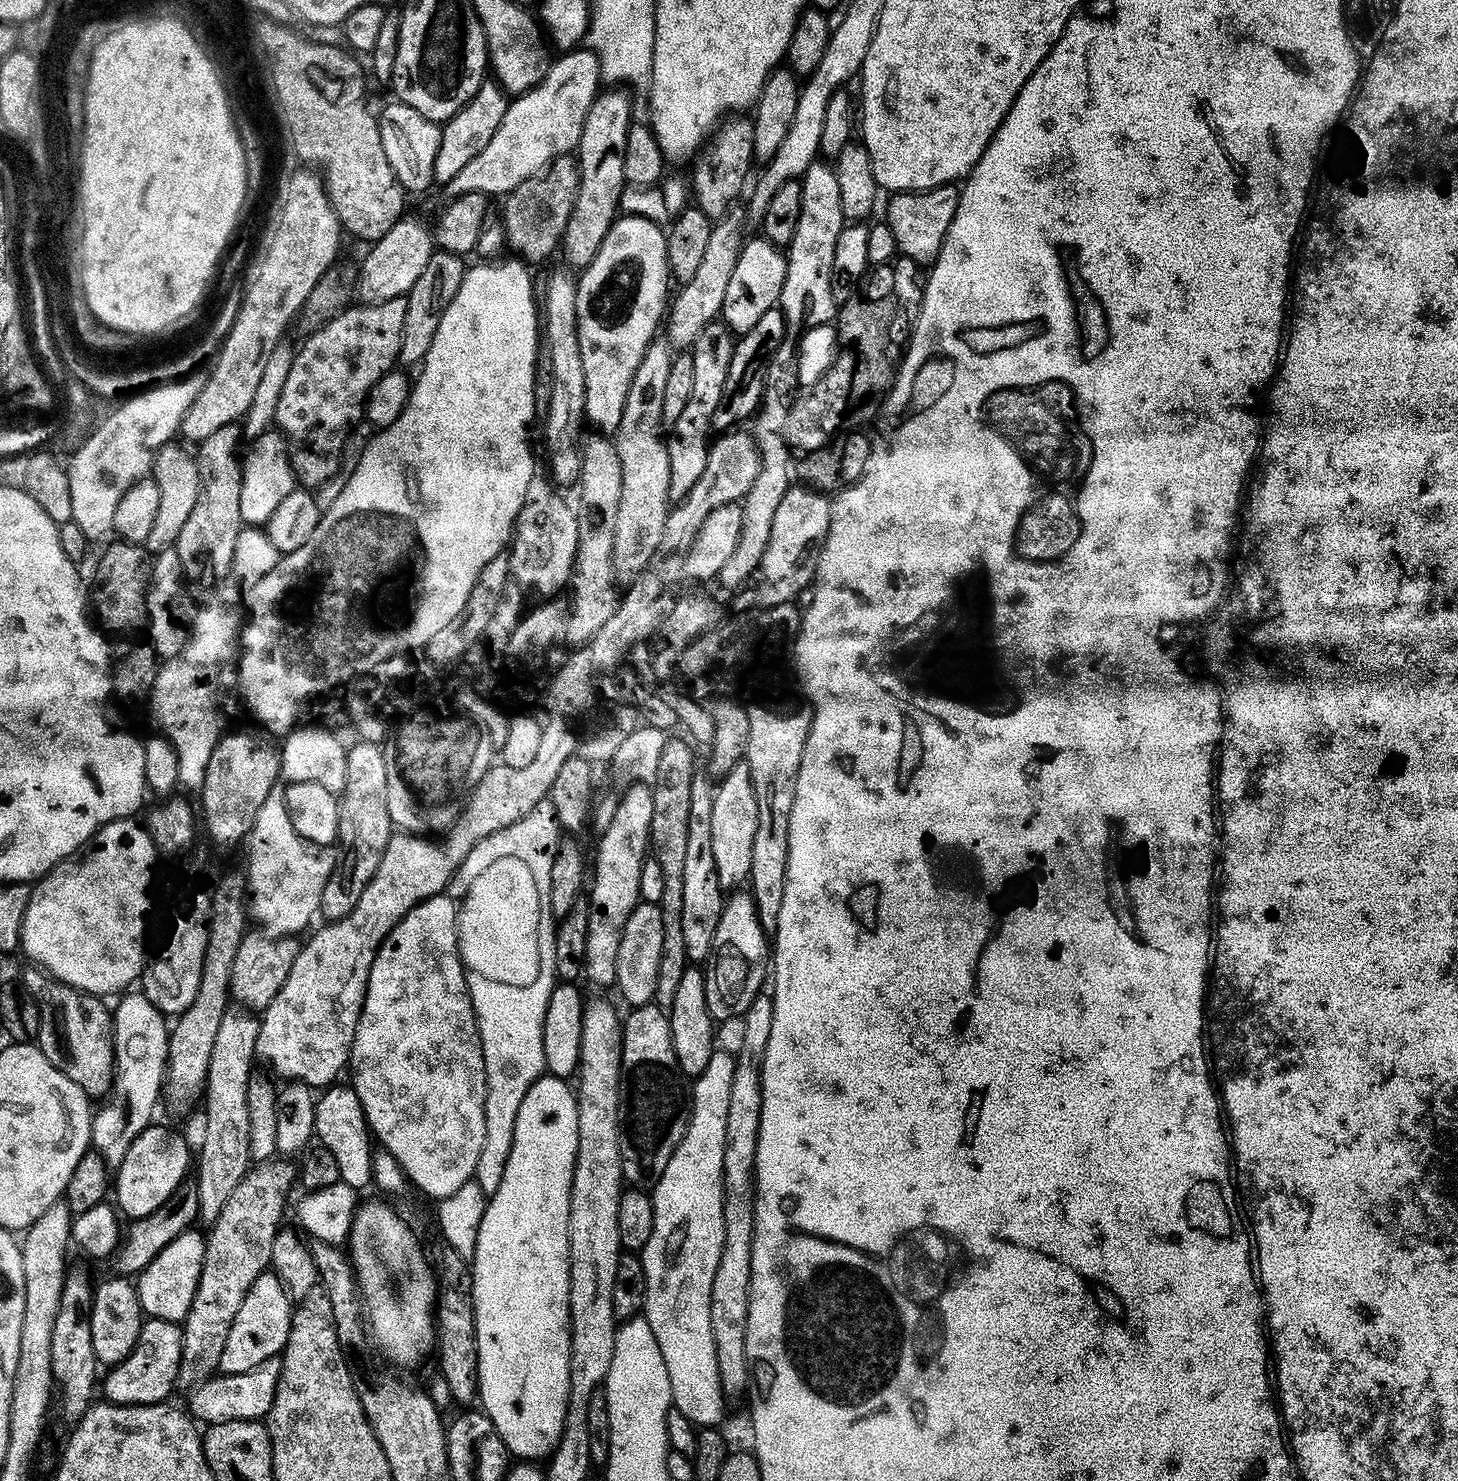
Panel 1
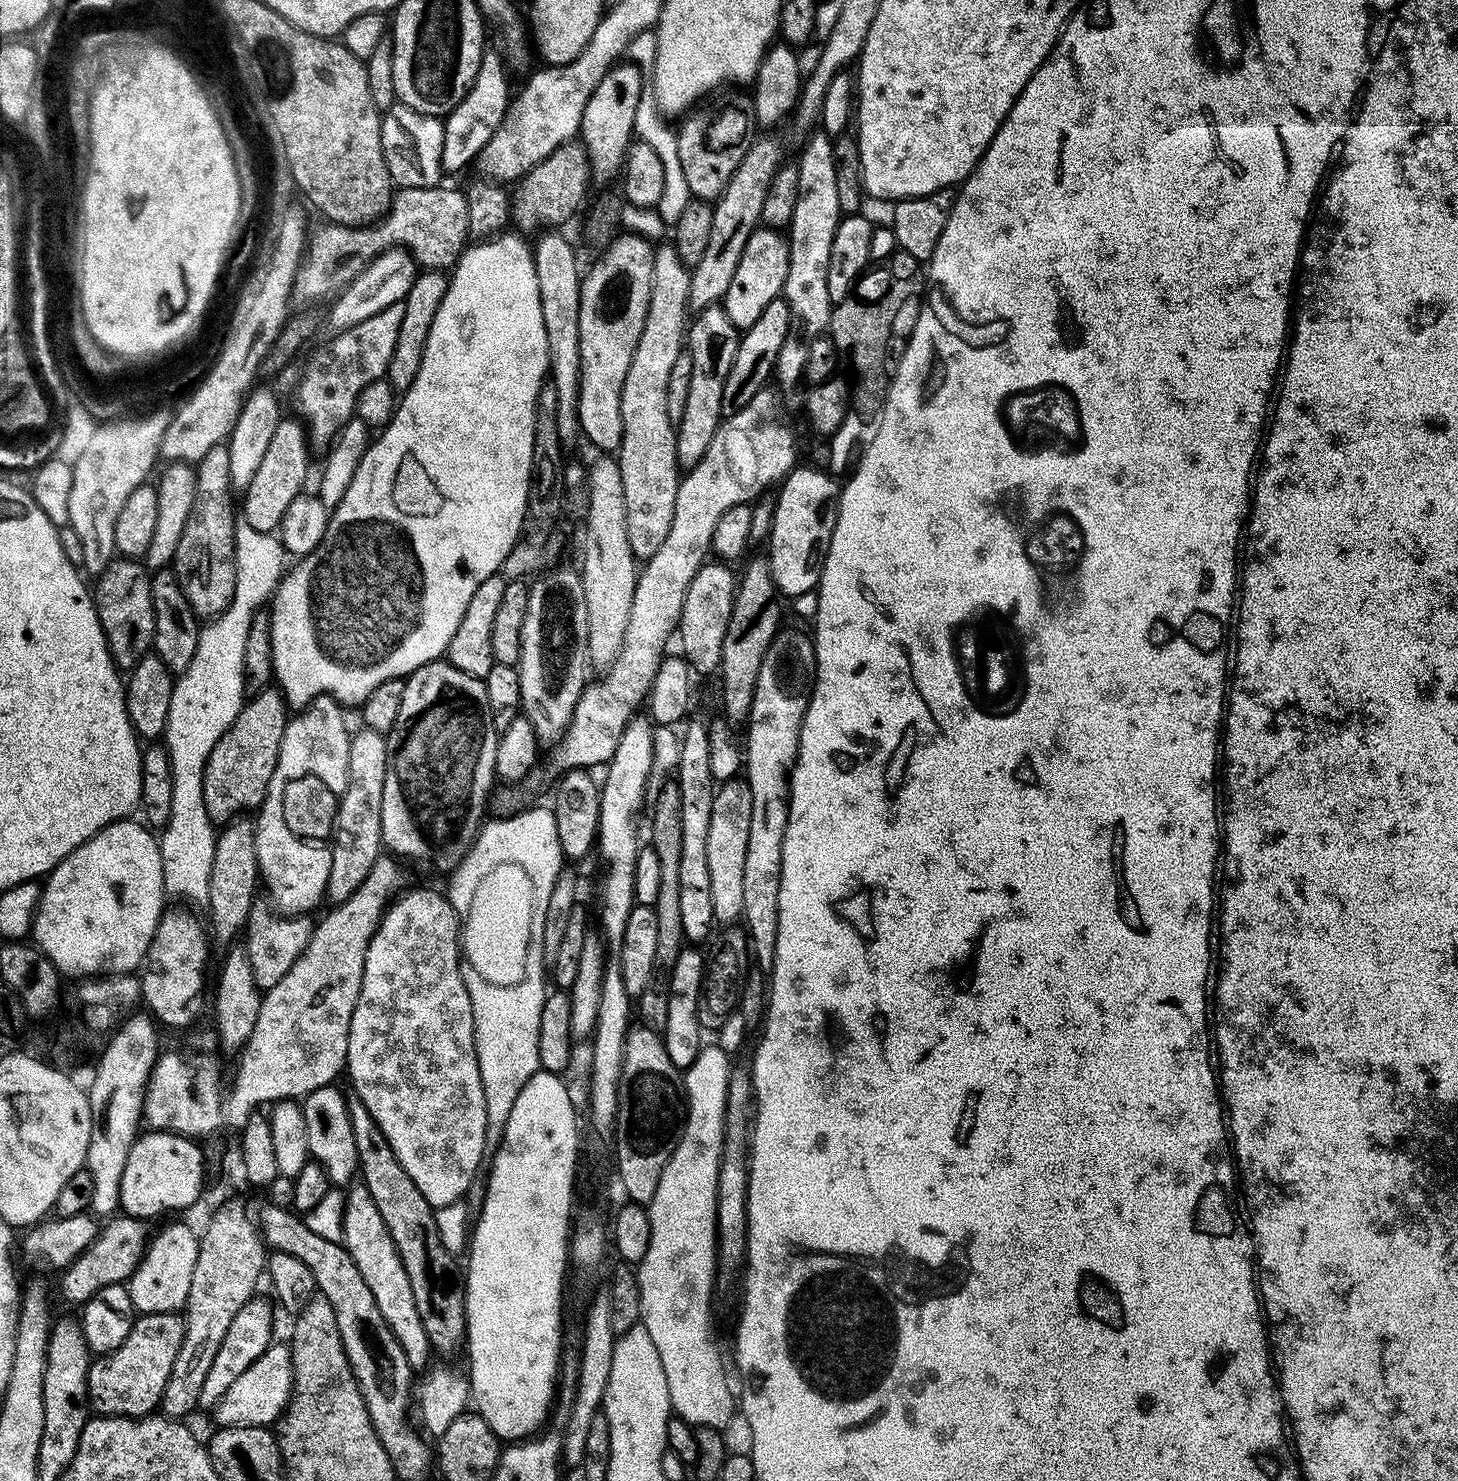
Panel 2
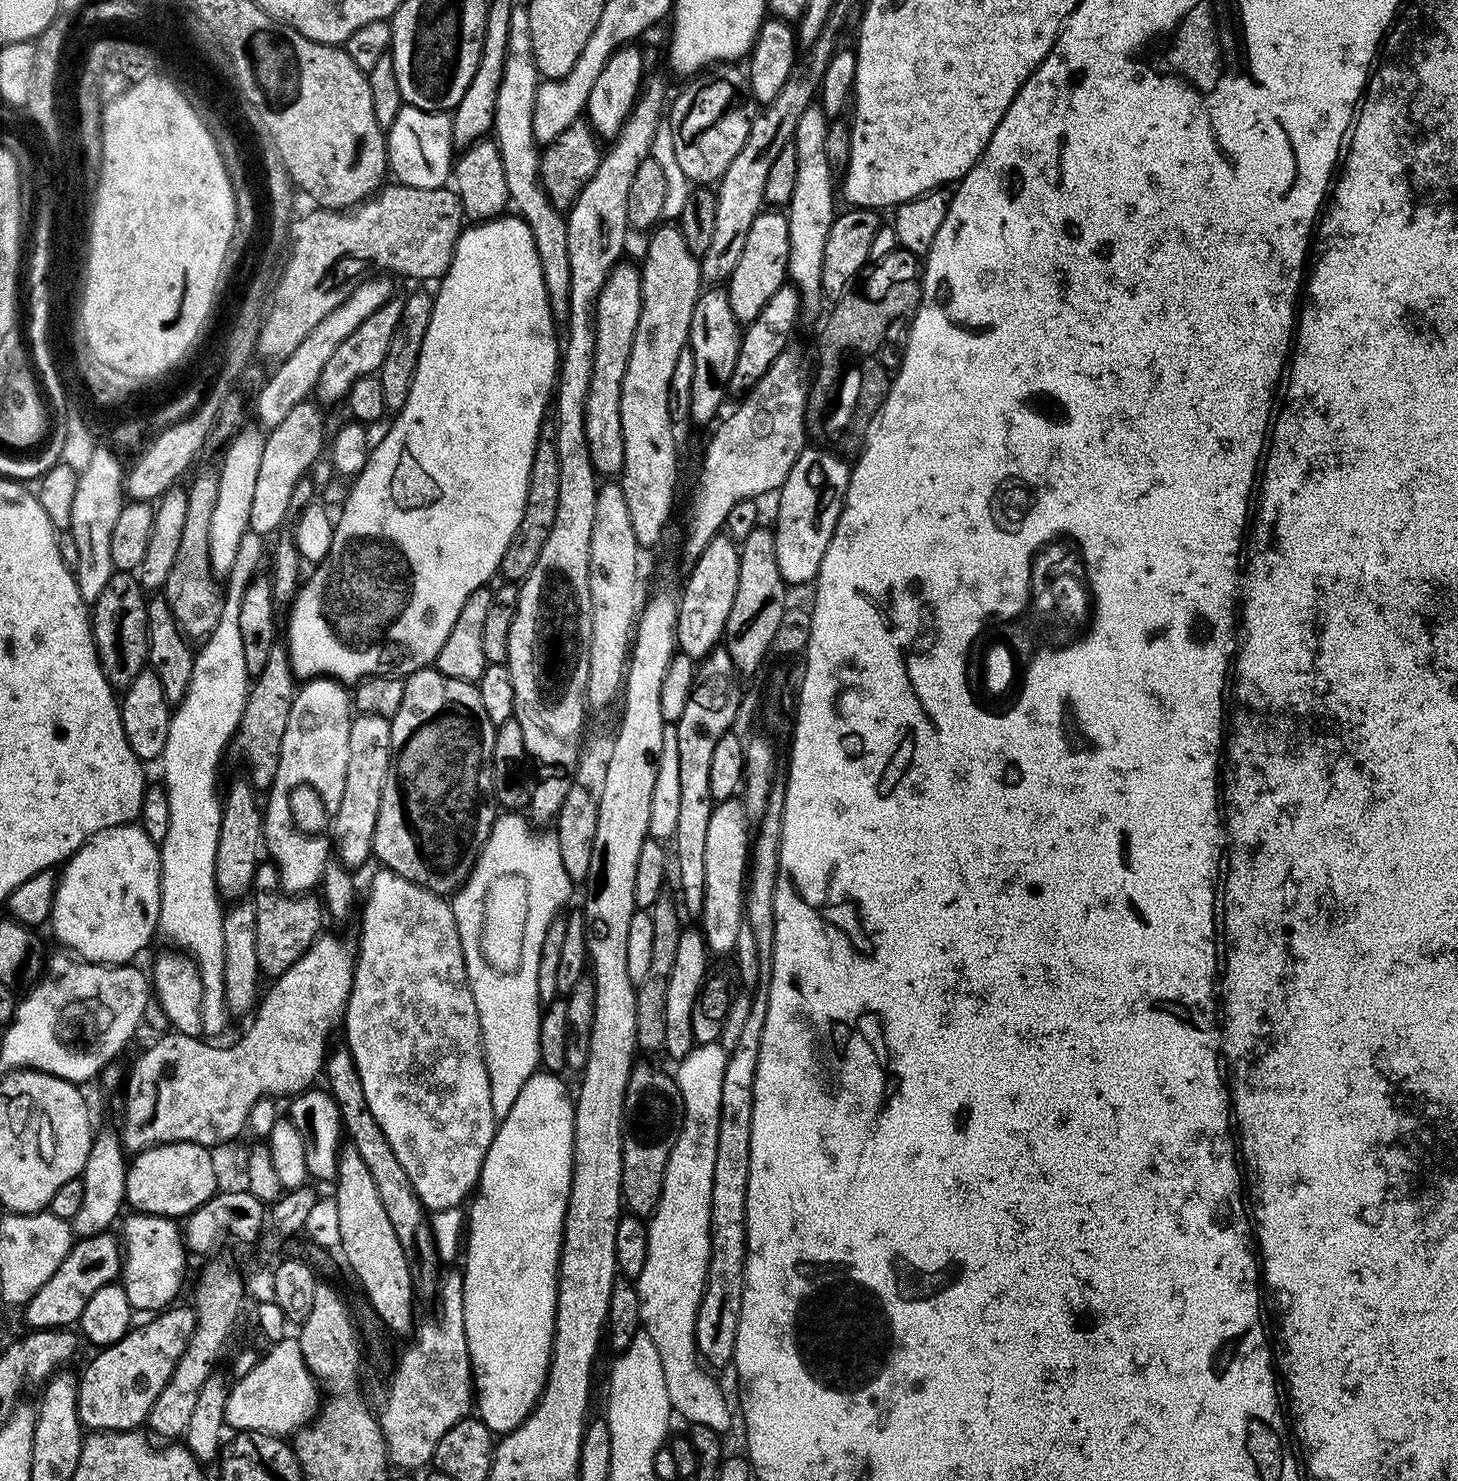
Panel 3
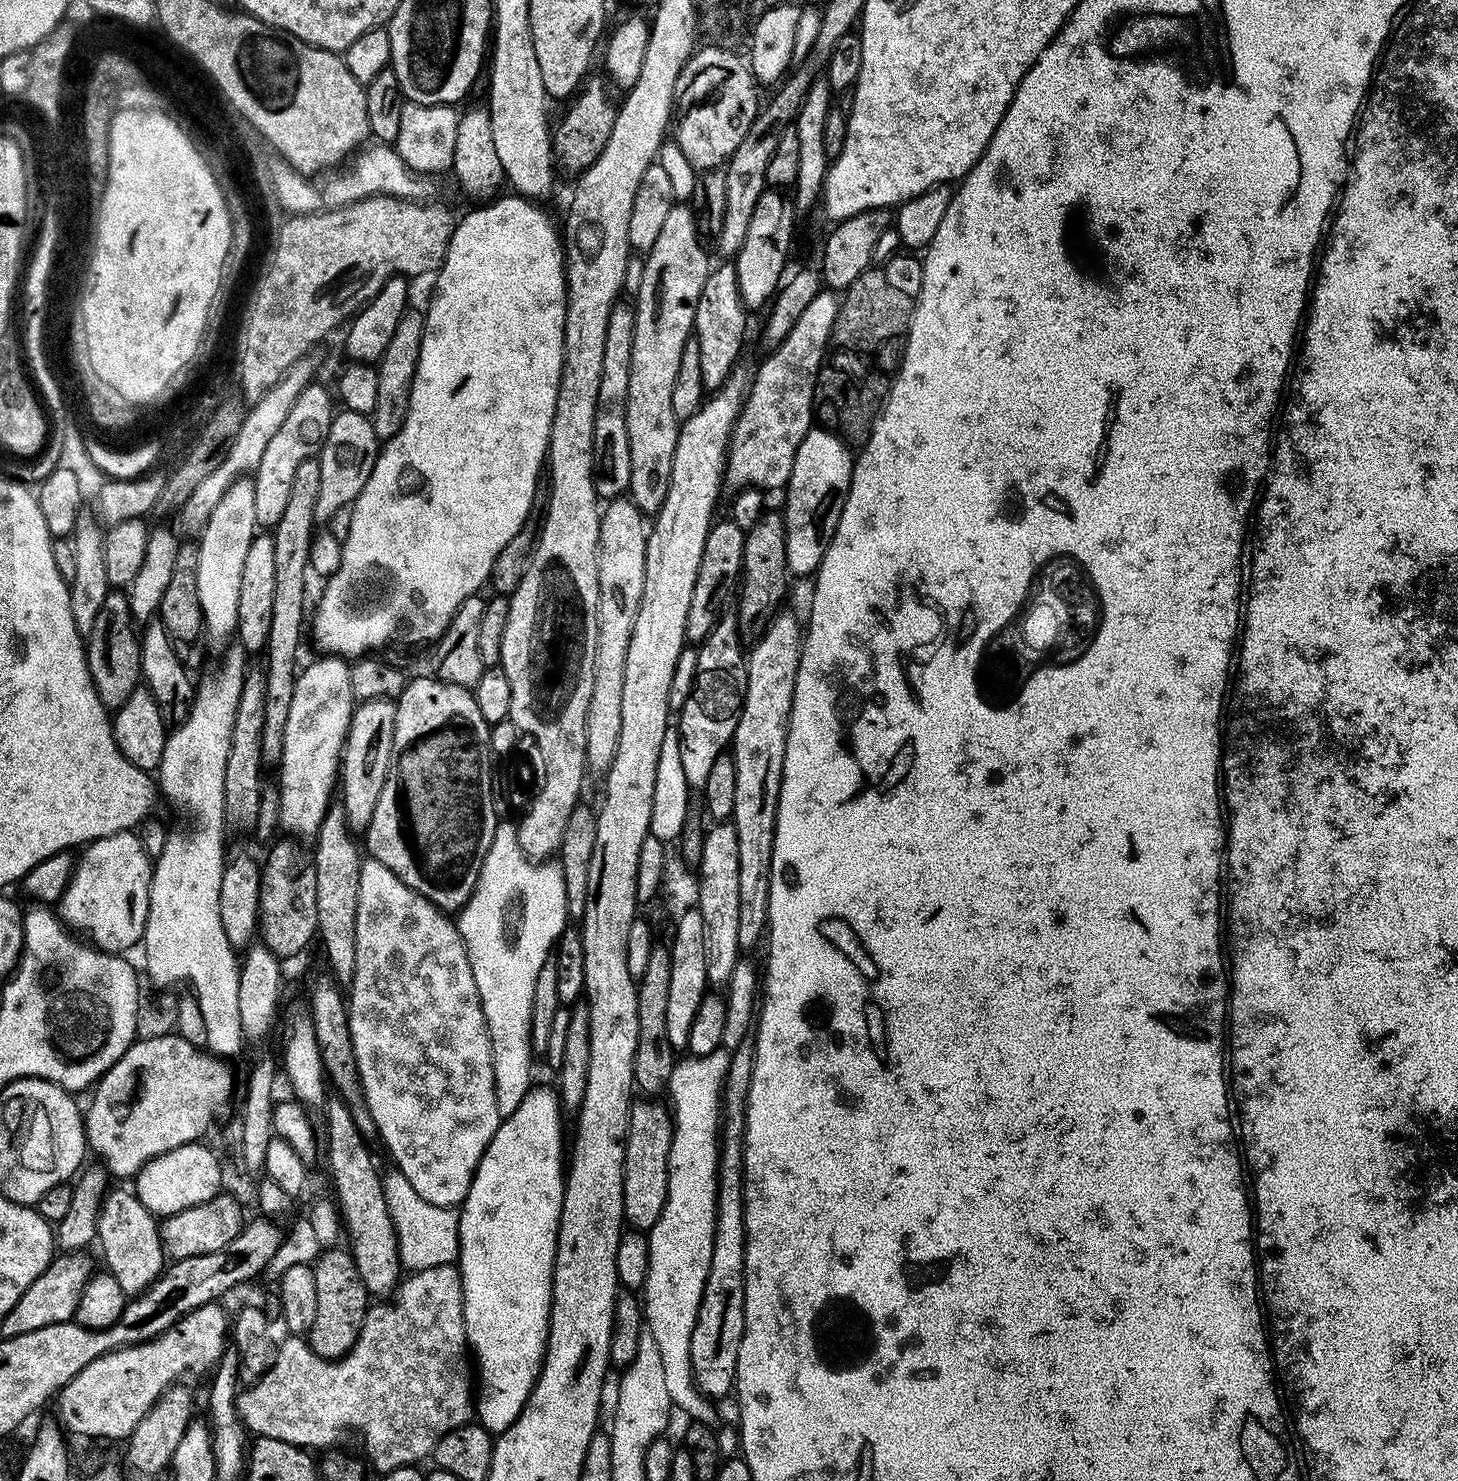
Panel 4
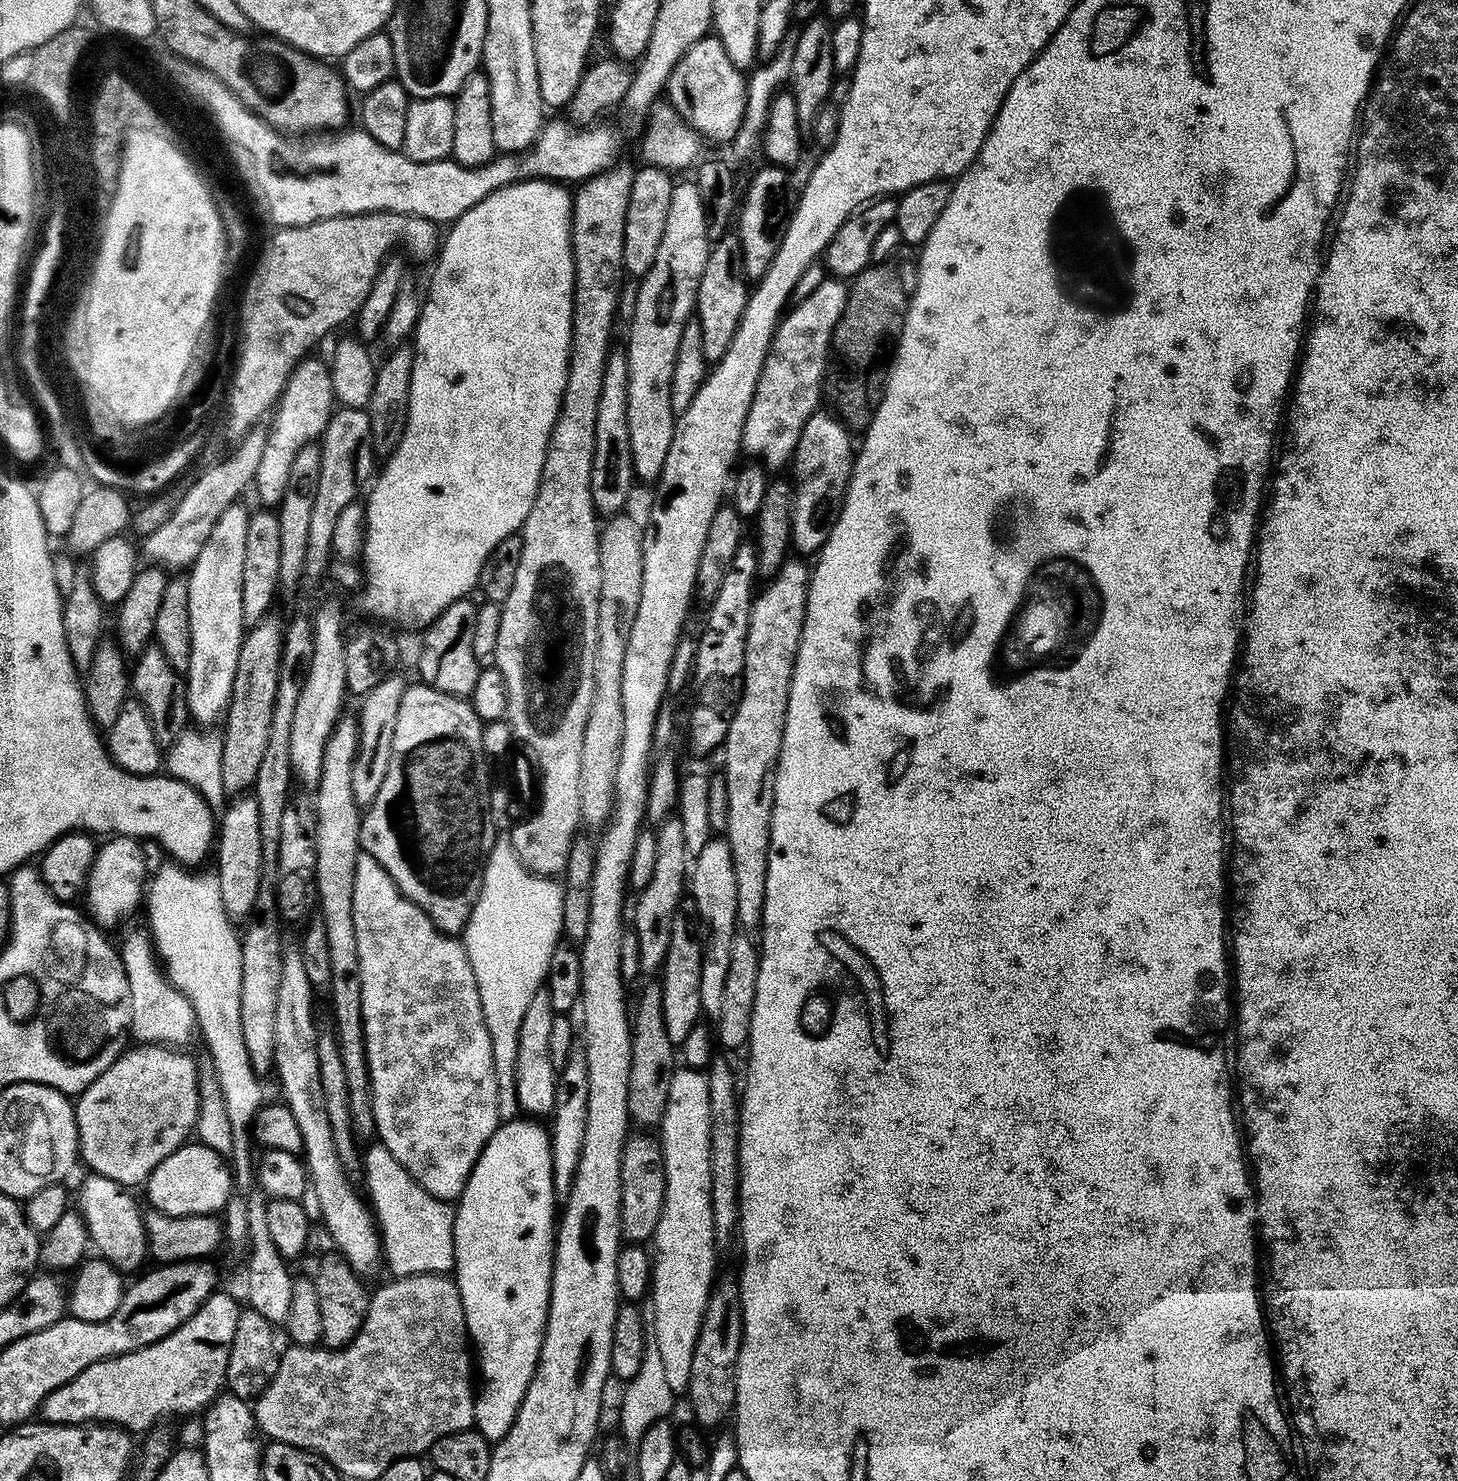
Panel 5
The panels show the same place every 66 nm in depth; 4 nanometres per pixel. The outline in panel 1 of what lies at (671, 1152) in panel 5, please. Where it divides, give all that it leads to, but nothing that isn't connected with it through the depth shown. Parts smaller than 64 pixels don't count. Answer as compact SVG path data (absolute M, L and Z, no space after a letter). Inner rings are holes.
M716 1050L706 1070L695 1077L690 1088L688 1129L682 1142L678 1142L678 1150L674 1150L674 1158L666 1162L666 1170L662 1170L651 1189L654 1234L650 1234L650 1242L639 1253L646 1274L642 1315L650 1322L650 1330L654 1330L658 1350L662 1350L666 1362L666 1374L670 1374L672 1407L700 1428L723 1425L726 1403L710 1330L710 1294L724 1241L722 1154L735 1065L733 1056Z

